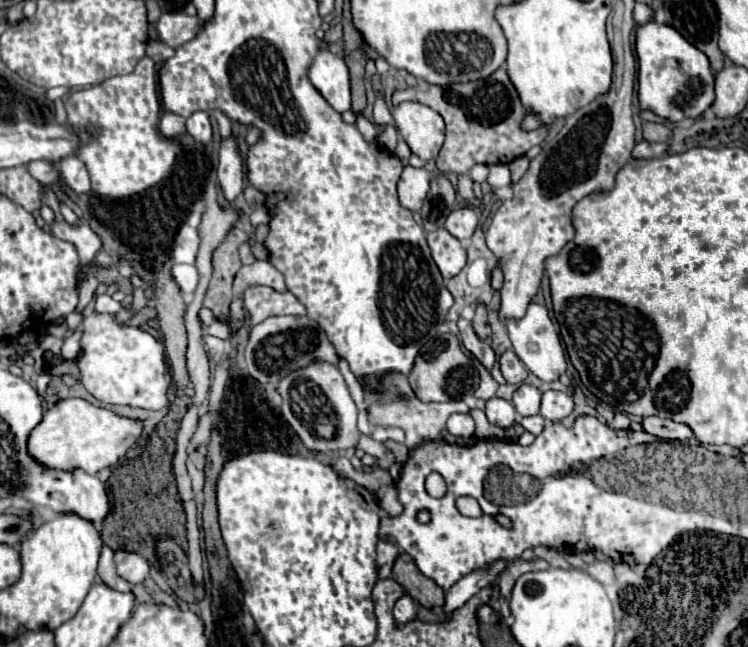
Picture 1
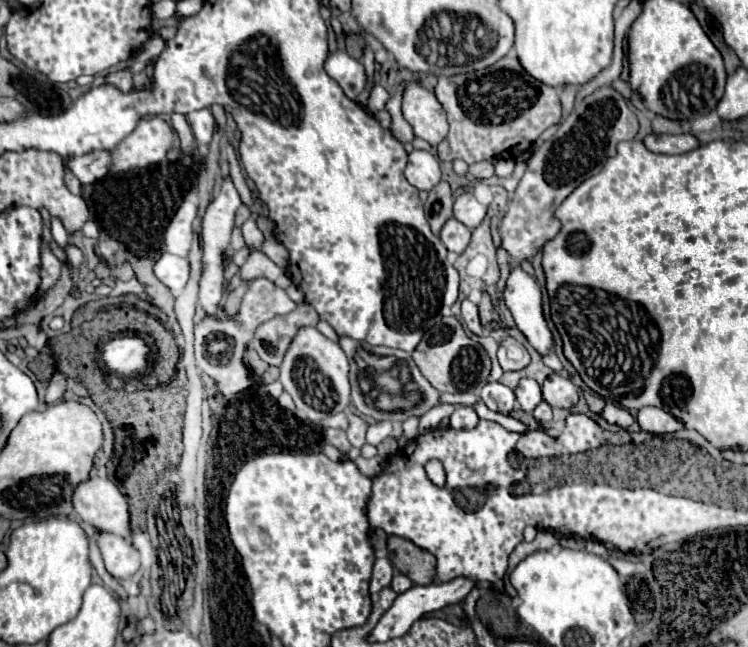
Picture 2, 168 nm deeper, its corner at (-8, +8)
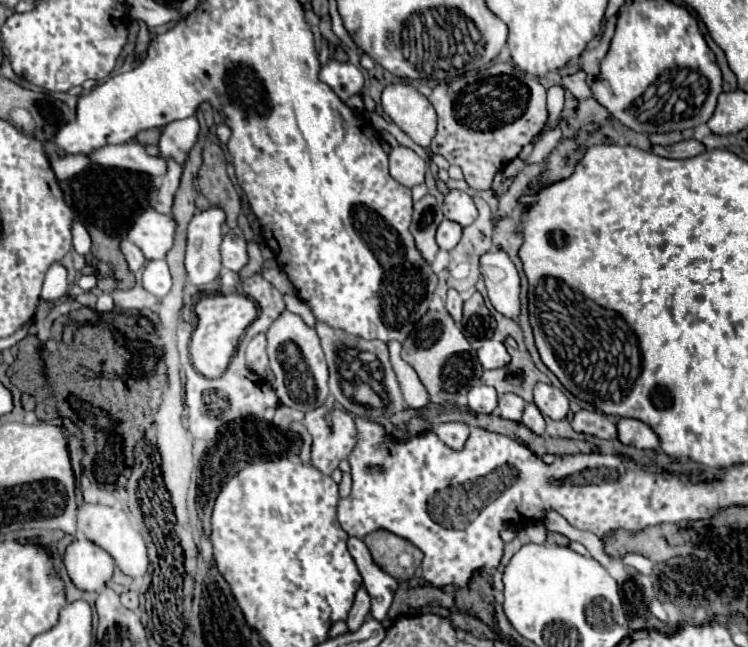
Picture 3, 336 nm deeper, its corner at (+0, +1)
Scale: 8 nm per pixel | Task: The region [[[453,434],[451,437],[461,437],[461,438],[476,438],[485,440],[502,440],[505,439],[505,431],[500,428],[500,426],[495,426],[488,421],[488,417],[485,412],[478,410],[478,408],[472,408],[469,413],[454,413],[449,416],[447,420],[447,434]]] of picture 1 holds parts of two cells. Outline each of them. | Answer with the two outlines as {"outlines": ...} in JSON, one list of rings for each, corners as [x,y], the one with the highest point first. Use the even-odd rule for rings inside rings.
{"outlines":[[[[472,408],[469,410],[470,416],[475,422],[475,438],[485,440],[502,440],[505,439],[505,431],[500,426],[495,426],[488,421],[485,412]]],[[[454,413],[449,416],[447,420],[447,434],[450,432],[450,434],[453,434],[451,437],[461,437],[461,438],[475,438],[475,422],[474,418],[470,416],[470,413]]]]}

